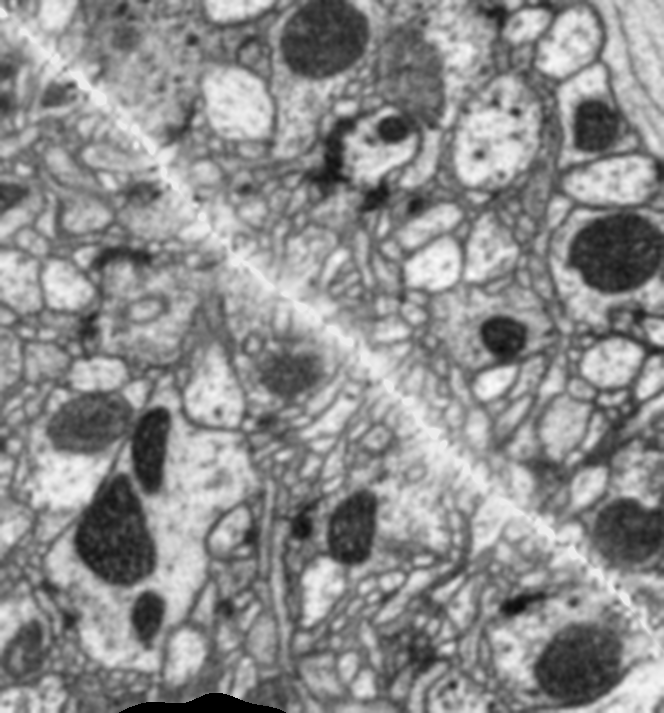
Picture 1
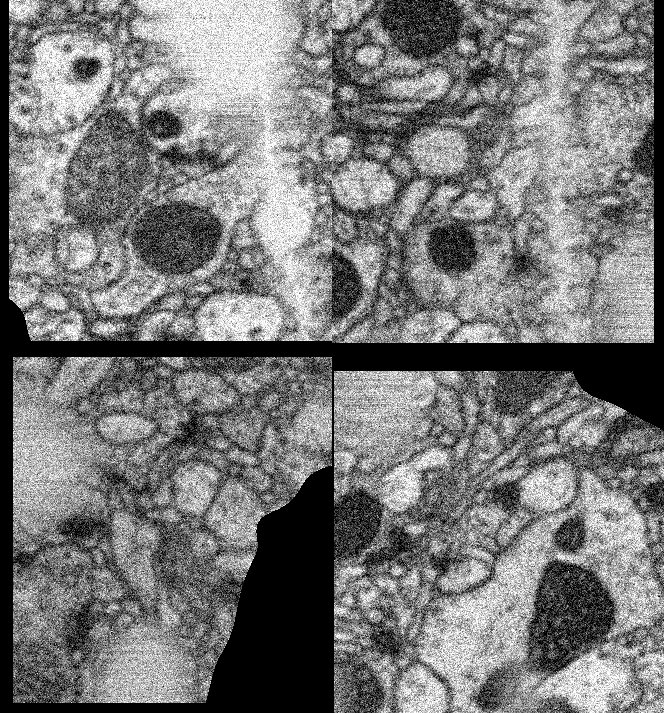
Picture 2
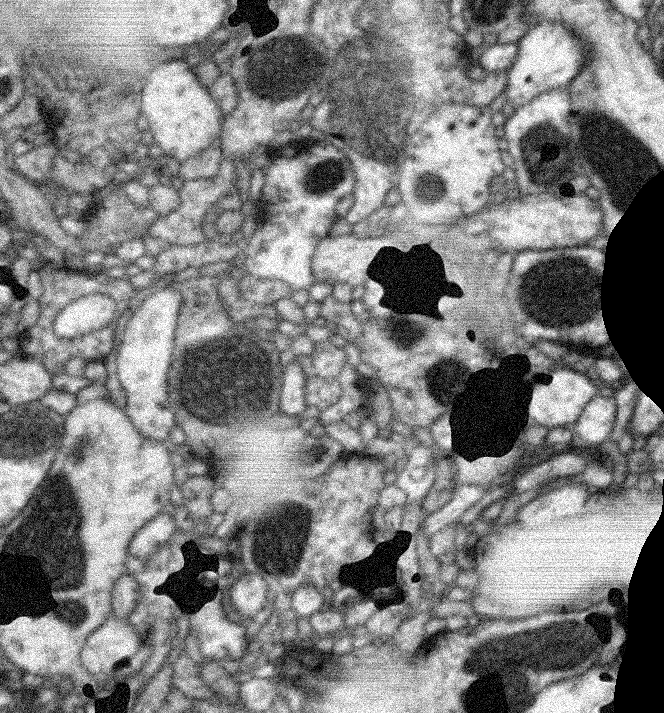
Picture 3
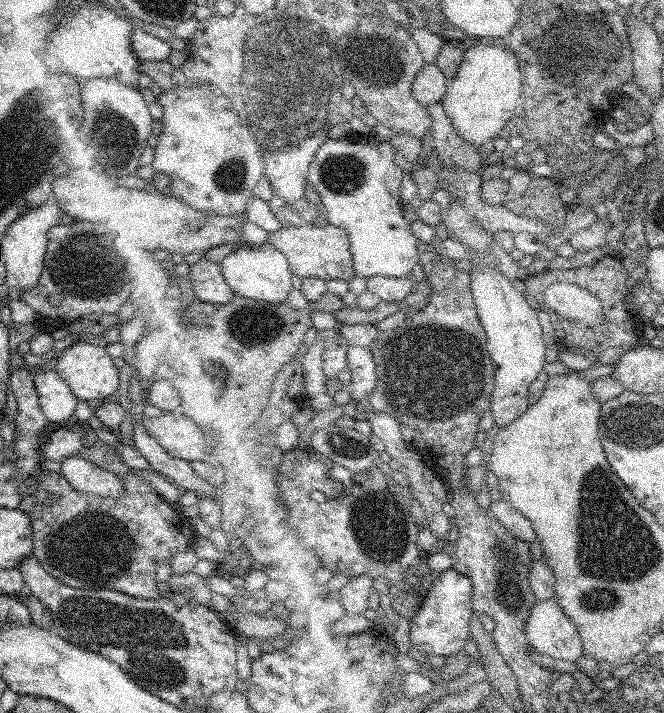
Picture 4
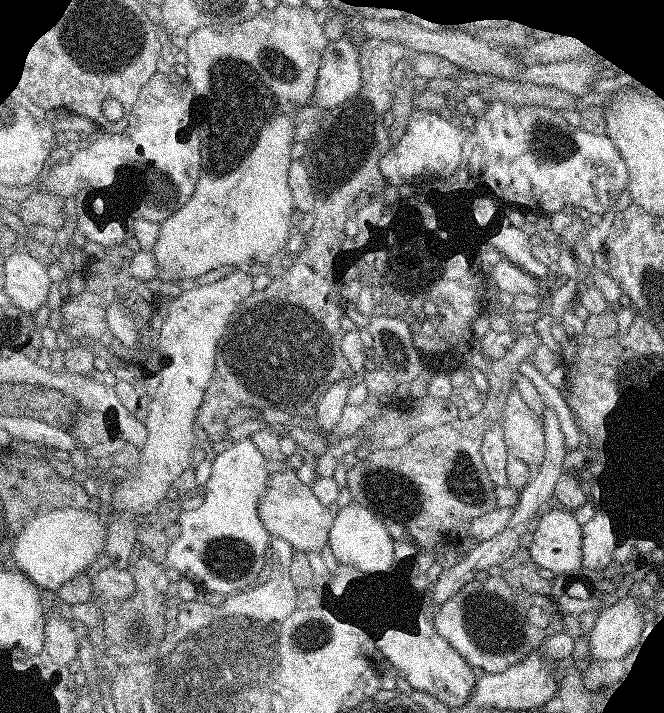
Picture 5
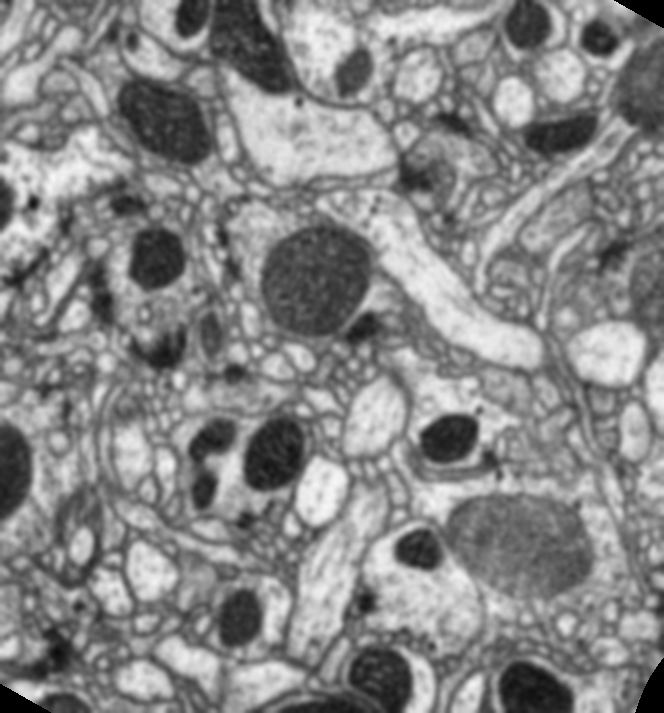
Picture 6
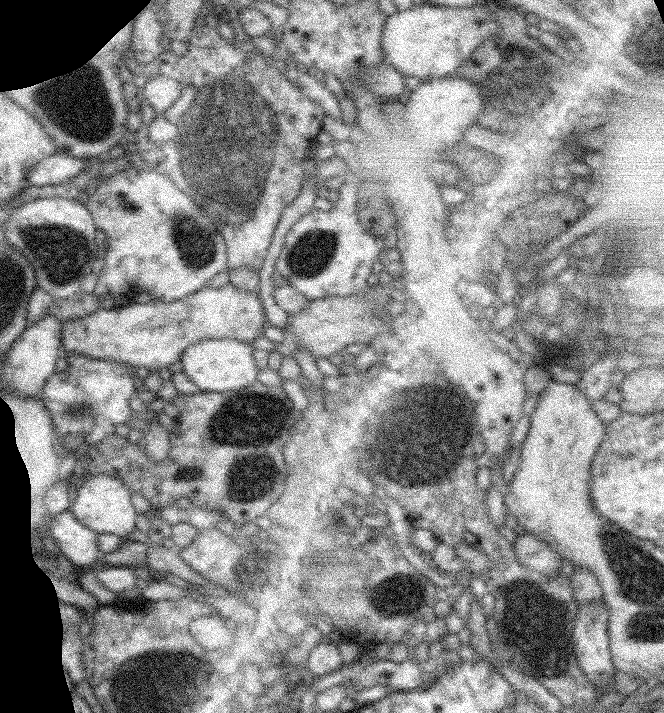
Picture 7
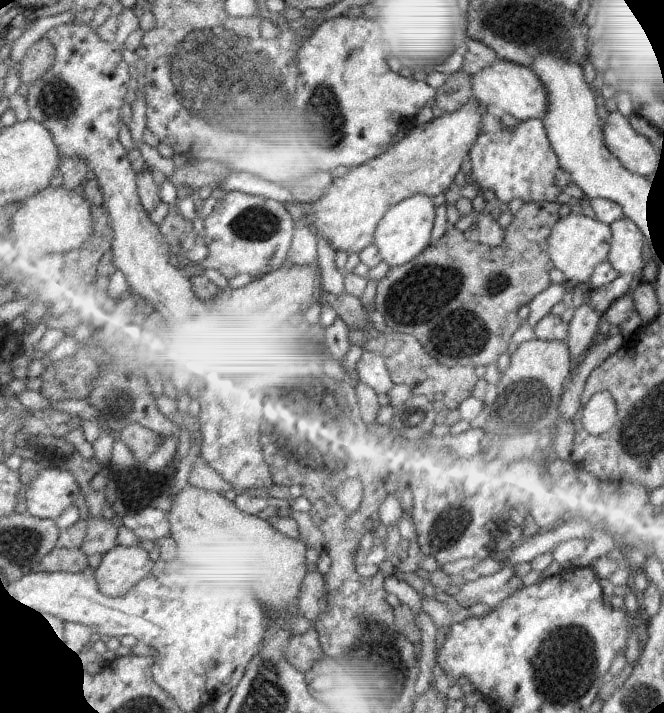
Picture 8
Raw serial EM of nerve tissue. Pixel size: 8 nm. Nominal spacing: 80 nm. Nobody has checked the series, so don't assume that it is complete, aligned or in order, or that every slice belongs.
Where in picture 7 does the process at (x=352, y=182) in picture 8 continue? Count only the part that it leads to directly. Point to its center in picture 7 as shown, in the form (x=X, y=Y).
(x=150, y=334)

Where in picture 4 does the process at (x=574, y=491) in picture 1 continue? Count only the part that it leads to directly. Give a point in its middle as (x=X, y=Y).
(x=83, y=476)

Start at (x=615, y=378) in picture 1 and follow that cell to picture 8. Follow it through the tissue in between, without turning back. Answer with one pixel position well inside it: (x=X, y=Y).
(x=577, y=244)

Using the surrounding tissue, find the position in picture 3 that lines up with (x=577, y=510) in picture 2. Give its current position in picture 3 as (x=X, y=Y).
(x=76, y=645)

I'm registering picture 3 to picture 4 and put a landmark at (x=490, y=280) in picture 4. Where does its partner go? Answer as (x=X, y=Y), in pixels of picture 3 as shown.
(x=168, y=288)

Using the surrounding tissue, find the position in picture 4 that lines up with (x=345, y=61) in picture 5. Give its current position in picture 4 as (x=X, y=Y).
(x=556, y=642)

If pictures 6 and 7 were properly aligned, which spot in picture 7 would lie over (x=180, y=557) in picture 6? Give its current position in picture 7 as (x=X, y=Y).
(x=127, y=483)

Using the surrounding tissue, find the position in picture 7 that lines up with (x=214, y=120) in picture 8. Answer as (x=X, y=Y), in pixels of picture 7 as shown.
(x=265, y=151)

